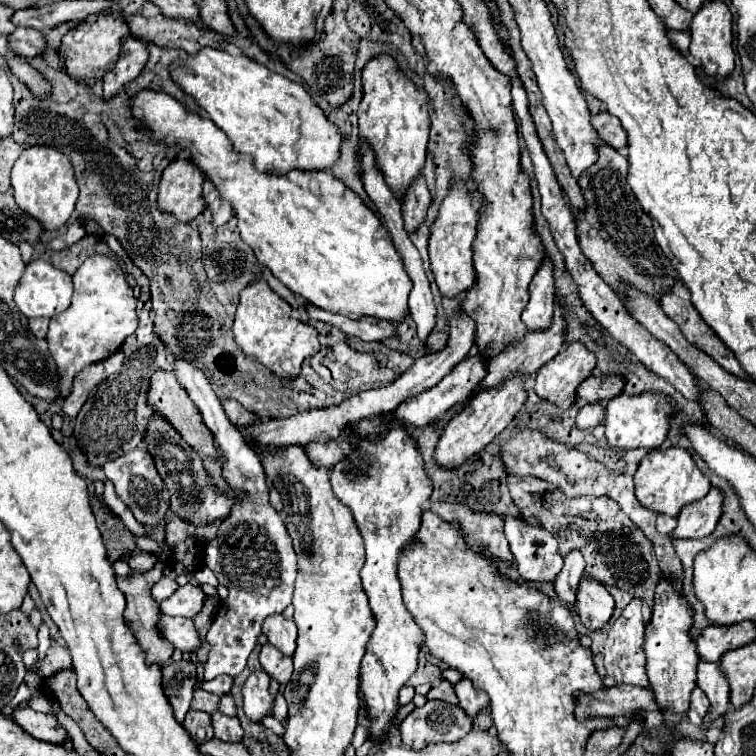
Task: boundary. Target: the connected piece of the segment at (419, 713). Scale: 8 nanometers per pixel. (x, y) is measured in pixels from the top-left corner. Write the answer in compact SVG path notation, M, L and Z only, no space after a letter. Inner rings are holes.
M427 700L399 724L401 742L409 750L421 750L431 742L457 742L473 726L473 720L459 708L441 700Z

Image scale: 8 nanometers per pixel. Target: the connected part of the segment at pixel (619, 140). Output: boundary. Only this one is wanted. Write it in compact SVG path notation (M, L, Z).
M603 110L597 116L593 116L591 120L593 120L593 128L597 128L597 134L601 136L603 142L607 142L615 150L627 148L627 132L615 116L611 116L609 112Z

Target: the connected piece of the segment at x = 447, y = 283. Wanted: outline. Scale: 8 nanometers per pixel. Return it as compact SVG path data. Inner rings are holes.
M463 182L453 184L449 196L443 200L439 208L439 216L431 228L429 238L429 258L435 282L439 292L445 298L457 298L457 294L467 292L477 282L477 274L473 268L473 240L477 238L479 212L473 208L471 198L467 196L467 188Z

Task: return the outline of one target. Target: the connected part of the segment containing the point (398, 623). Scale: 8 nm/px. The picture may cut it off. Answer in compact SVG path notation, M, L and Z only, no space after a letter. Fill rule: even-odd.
M391 426L377 442L367 438L357 438L353 442L357 442L357 450L331 468L331 488L341 504L353 512L355 524L365 542L367 560L361 568L361 580L377 626L361 660L359 694L365 708L363 718L369 726L367 740L373 746L383 746L399 712L399 690L417 670L417 656L425 640L421 628L401 600L397 564L401 550L409 548L421 526L421 506L429 500L433 486L423 470L417 444L413 438L409 442L405 440L403 426Z

